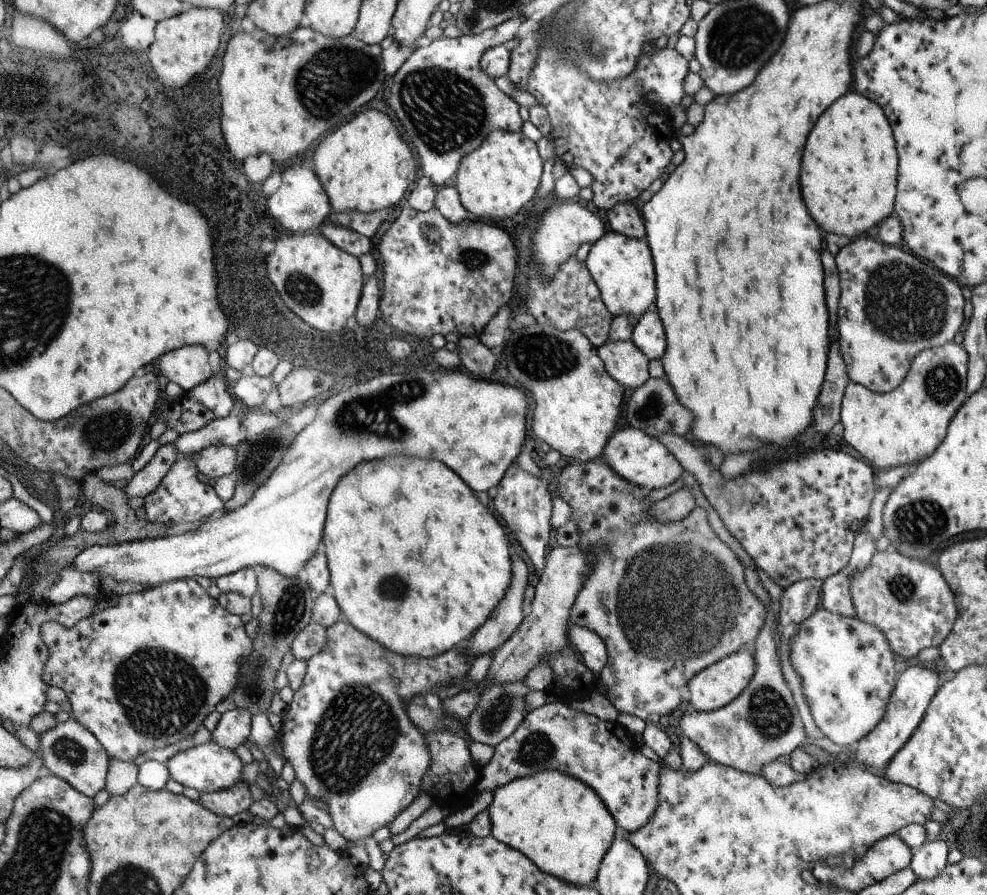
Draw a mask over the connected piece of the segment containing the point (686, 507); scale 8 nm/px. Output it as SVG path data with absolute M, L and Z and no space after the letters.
M684 485L665 499L656 501L651 513L661 522L681 521L686 518L691 510L694 510L694 494L690 487Z

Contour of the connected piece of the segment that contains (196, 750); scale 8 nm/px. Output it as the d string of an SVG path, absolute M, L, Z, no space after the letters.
M213 741L174 754L165 763L165 766L168 768L172 780L183 787L193 788L200 794L228 790L238 782L245 782L242 773L246 764L242 764L242 760L236 756L234 750L220 747L218 743Z

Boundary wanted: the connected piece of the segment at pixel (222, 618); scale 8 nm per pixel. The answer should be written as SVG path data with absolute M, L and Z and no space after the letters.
M194 578L174 580L163 585L150 587L142 592L132 592L132 594L114 598L106 610L96 613L85 611L81 620L70 627L61 626L55 621L45 624L42 627L42 636L44 644L47 644L51 651L51 658L47 666L44 666L44 682L50 684L50 687L57 687L66 692L66 697L72 707L71 718L82 723L100 740L102 746L106 748L109 758L133 763L138 756L148 752L148 750L176 744L182 738L192 736L202 726L202 722L211 713L216 712L216 706L219 706L218 704L228 694L232 694L232 690L238 684L242 662L246 656L252 654L252 640L246 634L248 632L244 630L242 618L232 616L232 613L226 610L218 600L212 598Z

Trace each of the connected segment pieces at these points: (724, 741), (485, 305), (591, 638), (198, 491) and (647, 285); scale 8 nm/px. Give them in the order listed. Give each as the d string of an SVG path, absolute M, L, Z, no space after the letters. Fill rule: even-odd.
M768 614L768 626L764 626L756 638L756 642L753 644L756 648L750 648L756 650L755 661L758 663L758 668L755 670L755 676L752 677L750 684L739 696L722 708L713 711L687 712L680 718L682 734L698 745L708 760L755 775L759 774L766 763L776 760L779 756L788 756L795 748L800 747L806 736L790 686L787 685L785 676L778 665L780 660L772 626L774 626L774 614Z
M407 204L404 205L400 215L390 224L390 228L388 228L386 233L382 236L378 246L378 252L380 252L380 258L382 258L382 276L384 276L384 278L382 278L382 298L380 300L379 310L386 324L389 324L392 328L398 330L398 332L406 332L406 334L412 334L412 336L419 336L421 339L423 337L431 338L431 336L434 335L442 335L444 337L446 334L450 334L450 332L454 332L454 334L460 337L480 338L484 327L492 320L492 317L504 307L504 304L510 300L510 296L512 296L514 278L516 278L516 248L514 248L514 242L512 242L512 238L508 236L508 232L494 223L488 224L486 221L472 218L454 224L436 207L428 212L418 212ZM432 225L440 230L441 238L436 244L430 244L426 236L422 237L422 227L427 226L432 228Z
M570 624L567 643L578 652L591 672L601 675L608 664L608 650L596 632L591 632L588 627Z
M182 456L172 464L159 486L144 498L146 520L154 524L170 524L170 533L182 535L194 531L196 522L208 518L215 510L222 510L224 502L214 492L214 486L202 484L196 472L196 462Z
M618 231L605 232L591 244L585 263L613 316L632 315L636 321L655 303L658 292L655 283L655 259L646 238L632 238Z

